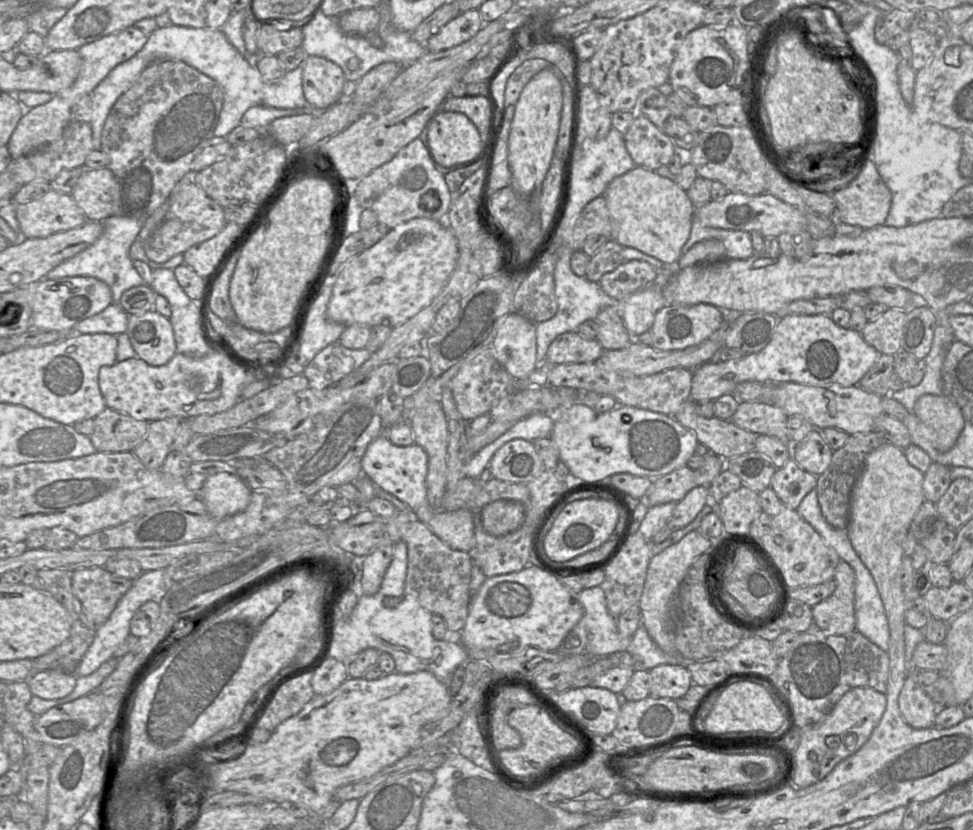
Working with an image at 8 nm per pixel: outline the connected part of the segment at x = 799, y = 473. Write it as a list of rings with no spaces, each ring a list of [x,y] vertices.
[[[791,458],[776,469],[770,482],[781,502],[794,510],[816,485],[817,476],[802,470]]]

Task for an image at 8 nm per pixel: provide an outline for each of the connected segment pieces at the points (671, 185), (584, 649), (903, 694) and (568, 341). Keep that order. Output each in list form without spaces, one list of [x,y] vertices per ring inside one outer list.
[[[635,166],[615,178],[602,194],[611,218],[614,241],[631,247],[664,264],[676,264],[690,236],[695,206],[676,182]]]
[[[600,586],[583,589],[578,593],[578,599],[584,609],[583,616],[567,633],[556,651],[563,656],[577,654],[608,656],[612,653],[626,651],[631,637],[623,637],[619,634],[616,618],[608,612],[603,589]]]
[[[909,674],[906,677],[904,685],[900,691],[899,698],[898,698],[898,705],[900,713],[903,719],[906,721],[908,725],[916,729],[923,729],[923,728],[930,728],[934,726],[935,718],[937,714],[942,710],[942,708],[947,706],[940,706],[936,703],[916,682],[916,680],[910,676]]]
[[[577,332],[558,335],[549,345],[545,360],[559,364],[594,363],[603,348],[597,340],[582,338]]]

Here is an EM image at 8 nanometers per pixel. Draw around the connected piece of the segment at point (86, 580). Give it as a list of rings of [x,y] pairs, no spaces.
[[[101,566],[72,572],[73,593],[96,627],[107,621],[132,584],[132,579],[116,576]]]

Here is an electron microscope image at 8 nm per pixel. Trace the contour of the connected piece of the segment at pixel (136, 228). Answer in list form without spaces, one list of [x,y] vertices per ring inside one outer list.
[[[111,216],[106,218],[103,224],[101,236],[91,246],[69,258],[53,268],[46,279],[58,279],[65,277],[93,277],[108,285],[112,293],[112,304],[118,304],[122,294],[136,286],[145,285],[142,277],[134,267],[129,255],[130,247],[138,239],[138,235],[144,226],[144,221],[135,218]]]

